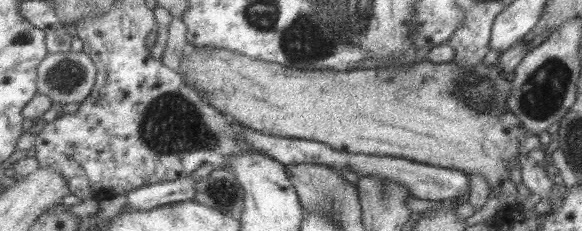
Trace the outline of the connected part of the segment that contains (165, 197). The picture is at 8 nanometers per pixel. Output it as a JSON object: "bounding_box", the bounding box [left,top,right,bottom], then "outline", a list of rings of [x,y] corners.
{"bounding_box":[121,164,216,211],"outline":[[[203,164],[189,177],[181,177],[174,181],[161,181],[139,187],[127,194],[128,204],[121,207],[123,211],[151,210],[171,203],[193,200],[197,194],[197,182],[207,178],[216,168],[212,164]]]}

